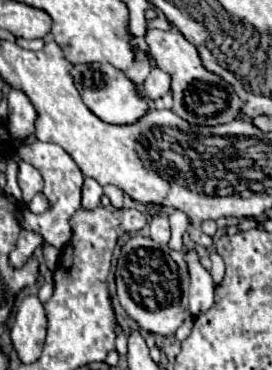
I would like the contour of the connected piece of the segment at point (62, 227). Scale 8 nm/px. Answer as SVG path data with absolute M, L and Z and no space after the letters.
M33 142L33 144L25 144L19 148L19 156L29 162L31 166L35 166L43 180L45 180L45 188L43 194L49 200L49 210L45 214L33 216L31 212L23 212L21 214L21 226L25 230L33 230L37 234L43 236L45 242L53 244L55 248L63 248L69 238L71 238L71 226L69 220L75 214L75 210L81 206L81 186L83 186L83 174L81 170L77 170L77 164L73 162L73 158L57 144L47 144L47 142Z

